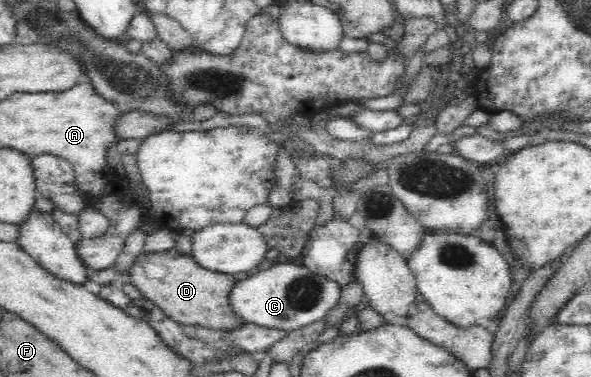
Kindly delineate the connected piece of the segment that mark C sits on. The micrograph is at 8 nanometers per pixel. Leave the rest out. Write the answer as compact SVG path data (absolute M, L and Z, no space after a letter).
M283 259L265 271L236 280L229 293L229 304L244 322L291 332L325 317L325 313L339 303L341 290L337 281L313 274L300 261Z

